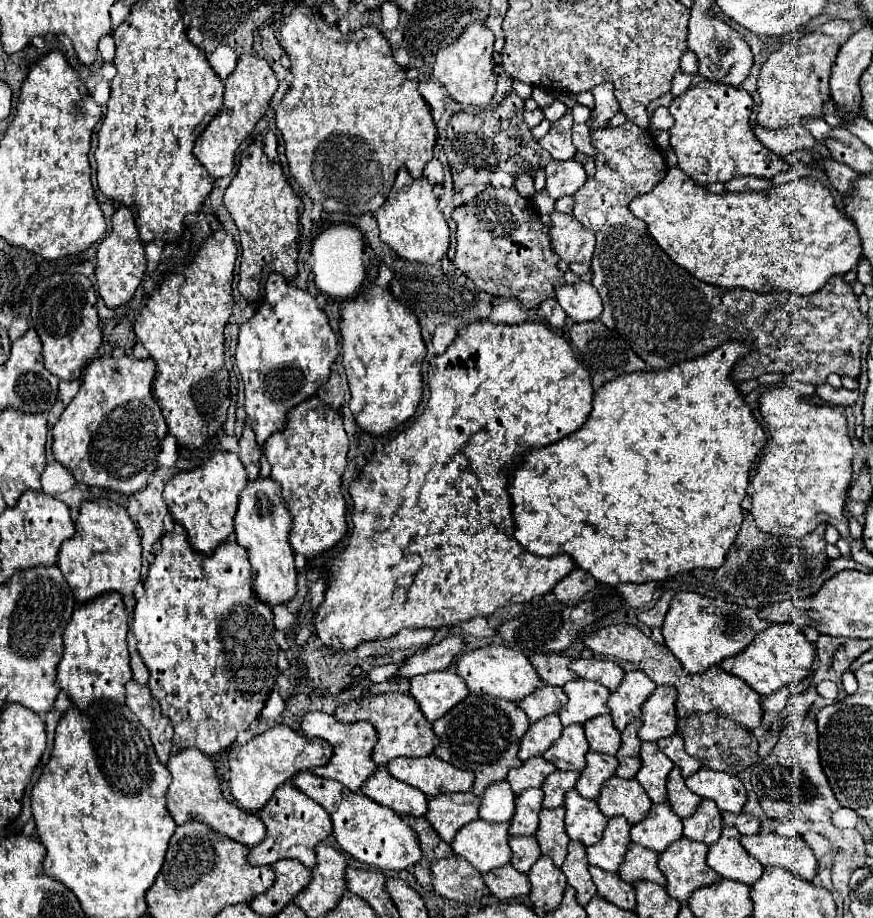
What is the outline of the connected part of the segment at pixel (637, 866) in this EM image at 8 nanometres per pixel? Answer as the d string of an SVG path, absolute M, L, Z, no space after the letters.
M636 844L628 846L628 852L624 856L624 862L620 864L618 874L628 884L636 880L650 880L660 886L666 884L666 878L658 868L658 852Z

